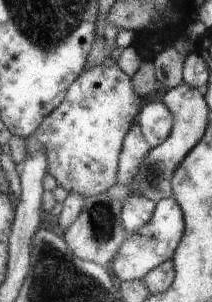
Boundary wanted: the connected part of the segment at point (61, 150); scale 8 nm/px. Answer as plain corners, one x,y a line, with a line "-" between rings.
102,64
90,68
71,84
61,106
46,115
37,129
25,136
27,152
30,155
34,155
37,150
42,152
47,160
48,174
54,177
58,187
64,188
69,194
82,195
84,198
103,194
118,181
119,155
123,140
134,126
134,118
139,116
140,106
142,102
134,92
131,77
118,65
106,67

